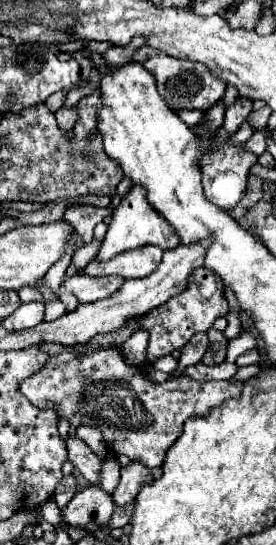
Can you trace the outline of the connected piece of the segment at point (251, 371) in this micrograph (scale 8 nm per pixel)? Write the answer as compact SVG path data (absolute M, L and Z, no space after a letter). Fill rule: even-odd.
M249 365L245 367L238 367L238 371L236 375L230 379L230 381L242 381L245 382L249 378L257 375L260 372L260 366L259 365Z

